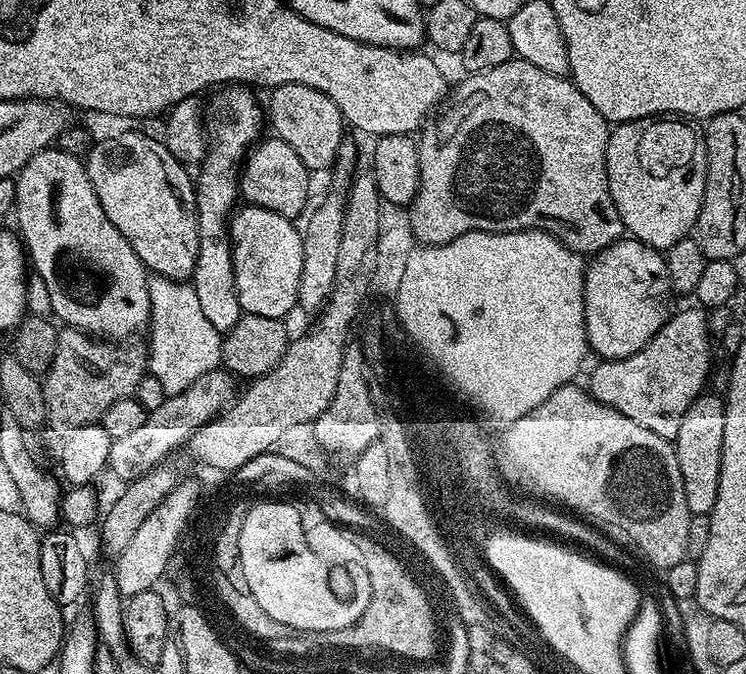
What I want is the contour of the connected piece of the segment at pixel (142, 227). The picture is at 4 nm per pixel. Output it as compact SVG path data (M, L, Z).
M124 132L121 136L112 136L109 140L102 141L101 144L100 141L93 143L86 157L86 167L90 182L94 186L94 194L98 194L98 202L102 202L102 210L106 214L106 218L110 218L110 222L114 222L114 226L118 226L118 234L122 234L122 238L126 238L126 242L130 242L134 254L138 254L138 258L144 263L149 273L165 276L171 280L191 281L192 271L198 262L198 246L200 245L200 231L196 217L196 189L193 177L188 177L189 169L185 167L181 160L174 158L174 154L170 154L170 150L164 145L163 139L156 137L155 140L154 137L143 136L140 132Z

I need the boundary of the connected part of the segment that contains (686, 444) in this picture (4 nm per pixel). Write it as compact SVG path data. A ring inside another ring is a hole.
M702 394L688 407L674 441L678 470L682 470L682 490L686 490L686 506L693 516L706 516L714 510L714 502L718 498L718 478L722 470L722 430L726 430L724 402L719 395L708 395Z

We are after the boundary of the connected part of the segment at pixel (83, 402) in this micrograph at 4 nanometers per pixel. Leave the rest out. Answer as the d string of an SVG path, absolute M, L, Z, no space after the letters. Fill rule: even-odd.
M69 327L57 331L56 337L58 346L54 350L54 362L42 376L44 410L49 425L61 424L61 429L67 430L97 423L118 398L133 395L138 382L146 375L143 347L124 348L128 346L117 347L100 338L86 339L85 333Z

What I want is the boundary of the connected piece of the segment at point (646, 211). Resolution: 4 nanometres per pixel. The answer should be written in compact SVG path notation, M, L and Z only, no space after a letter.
M647 116L641 120L627 120L609 131L606 170L610 198L614 198L614 206L618 206L618 218L622 218L625 233L651 248L672 248L679 240L688 238L695 229L696 220L700 217L707 169L708 155L701 129L687 119Z

